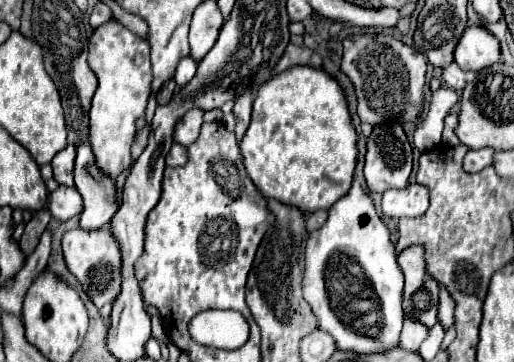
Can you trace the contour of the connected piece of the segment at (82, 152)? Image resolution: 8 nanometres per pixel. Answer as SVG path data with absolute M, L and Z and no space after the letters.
M88 141L76 147L74 181L76 189L84 199L84 211L80 213L80 229L104 227L118 209L118 195L114 181L96 167Z

